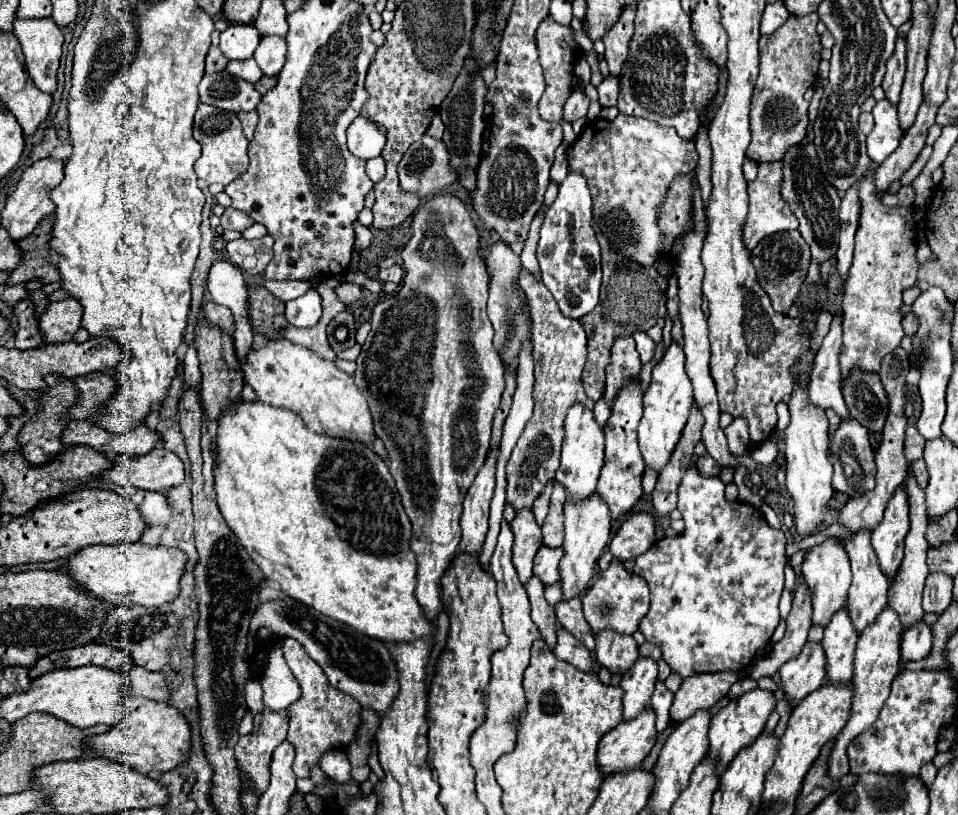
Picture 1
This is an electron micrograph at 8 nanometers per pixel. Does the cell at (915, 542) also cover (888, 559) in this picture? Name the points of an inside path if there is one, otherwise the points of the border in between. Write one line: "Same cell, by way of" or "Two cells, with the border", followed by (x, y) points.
Two cells, with the border (893, 579), (897, 576), (897, 571), (899, 570), (901, 563), (903, 562), (905, 539), (910, 529), (909, 504), (907, 501), (907, 494), (904, 486)

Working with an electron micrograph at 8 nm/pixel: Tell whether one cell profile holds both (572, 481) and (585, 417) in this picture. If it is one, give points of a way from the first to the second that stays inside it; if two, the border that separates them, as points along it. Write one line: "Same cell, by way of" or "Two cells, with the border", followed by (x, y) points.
Same cell, by way of (579, 483)

